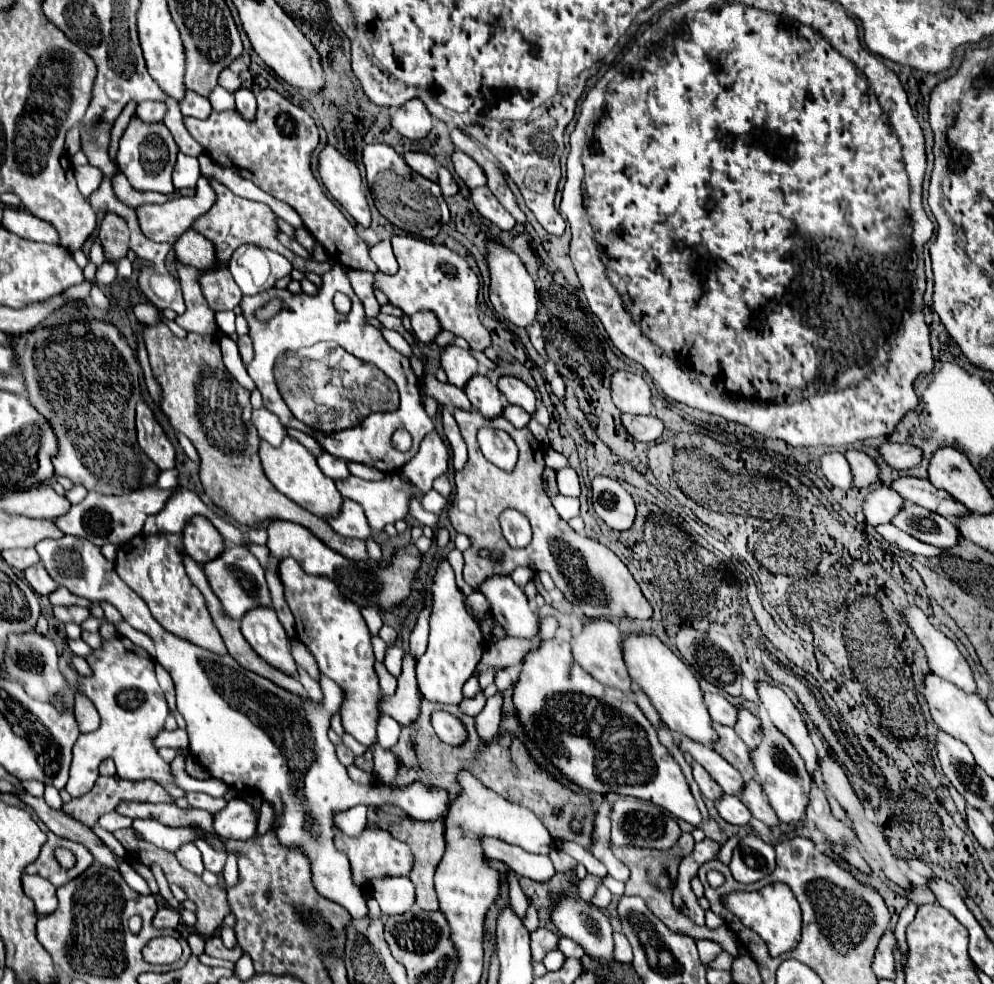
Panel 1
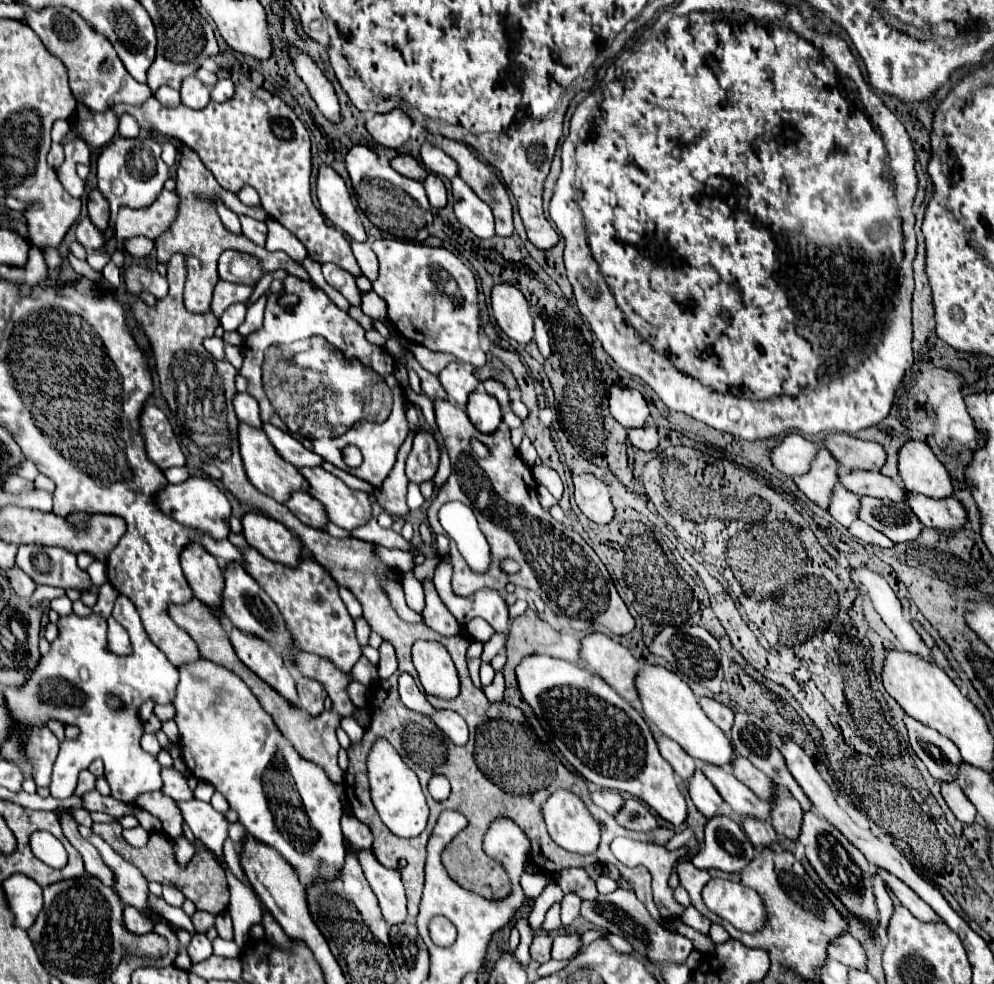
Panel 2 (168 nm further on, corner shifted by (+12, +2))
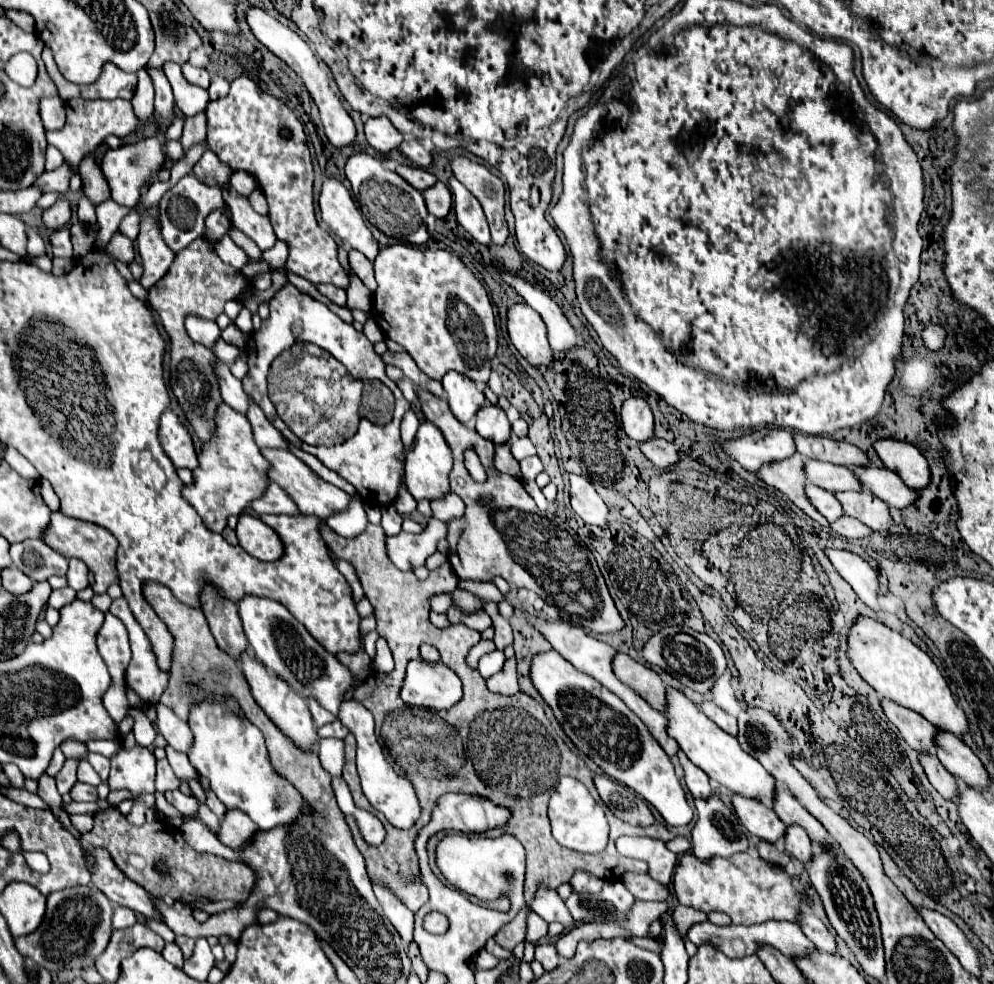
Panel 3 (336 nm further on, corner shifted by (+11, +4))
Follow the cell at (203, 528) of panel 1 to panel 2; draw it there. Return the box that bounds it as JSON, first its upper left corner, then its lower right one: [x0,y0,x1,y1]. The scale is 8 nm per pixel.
[180,543,224,611]

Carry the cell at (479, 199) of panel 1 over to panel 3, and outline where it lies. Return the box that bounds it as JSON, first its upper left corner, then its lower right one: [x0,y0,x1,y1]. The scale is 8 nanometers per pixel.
[449,179,491,245]

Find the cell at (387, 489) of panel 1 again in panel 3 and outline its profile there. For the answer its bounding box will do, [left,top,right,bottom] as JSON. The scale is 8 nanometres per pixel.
[261,449,349,519]

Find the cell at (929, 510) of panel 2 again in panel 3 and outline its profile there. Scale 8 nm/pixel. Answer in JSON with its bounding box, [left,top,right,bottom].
[853,467,917,509]

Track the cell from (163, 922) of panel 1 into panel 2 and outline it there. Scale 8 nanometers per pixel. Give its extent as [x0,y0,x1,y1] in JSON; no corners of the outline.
[124,907,154,935]

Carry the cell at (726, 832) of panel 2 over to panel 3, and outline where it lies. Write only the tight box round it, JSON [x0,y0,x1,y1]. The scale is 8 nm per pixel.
[691,795,747,859]

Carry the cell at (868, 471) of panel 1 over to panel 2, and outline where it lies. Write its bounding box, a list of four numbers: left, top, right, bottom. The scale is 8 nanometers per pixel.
[794,449,840,509]

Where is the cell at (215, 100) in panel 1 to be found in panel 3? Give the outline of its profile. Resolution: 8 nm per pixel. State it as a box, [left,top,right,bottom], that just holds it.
[163,63,209,117]

